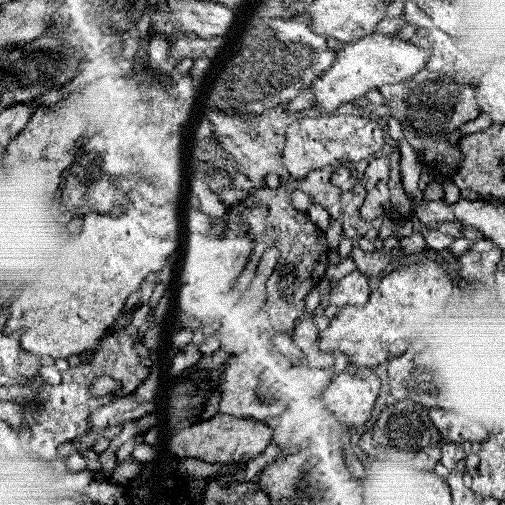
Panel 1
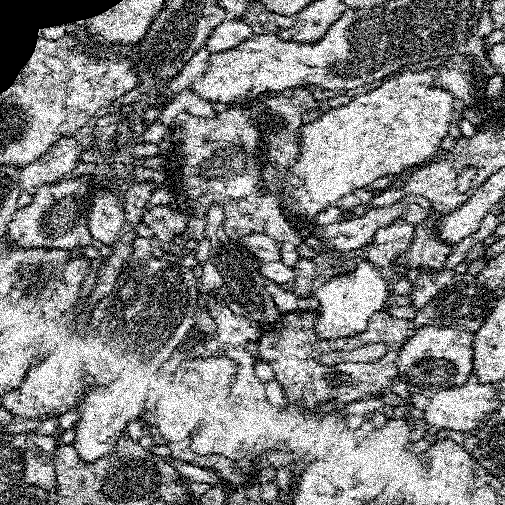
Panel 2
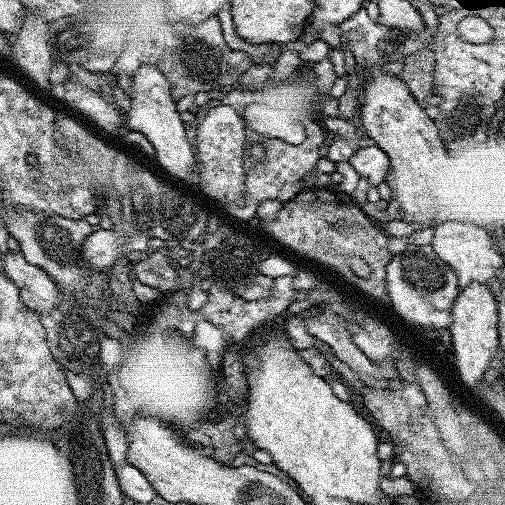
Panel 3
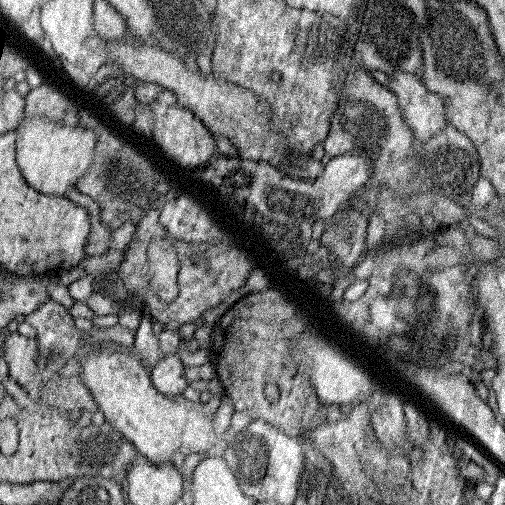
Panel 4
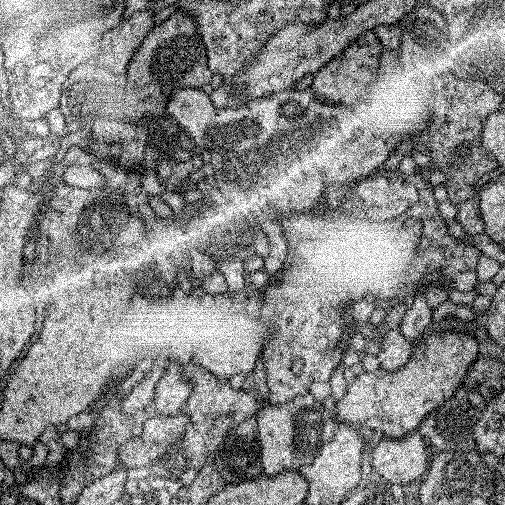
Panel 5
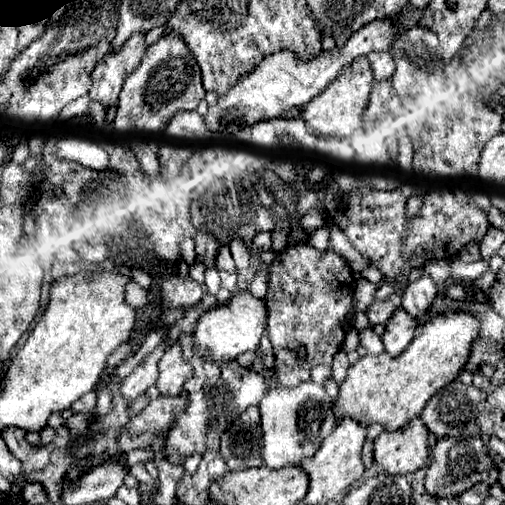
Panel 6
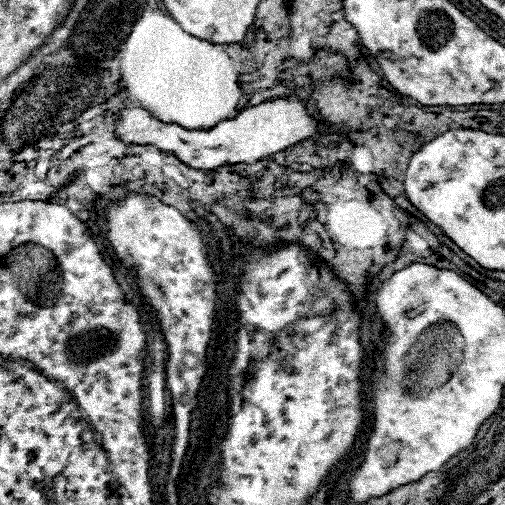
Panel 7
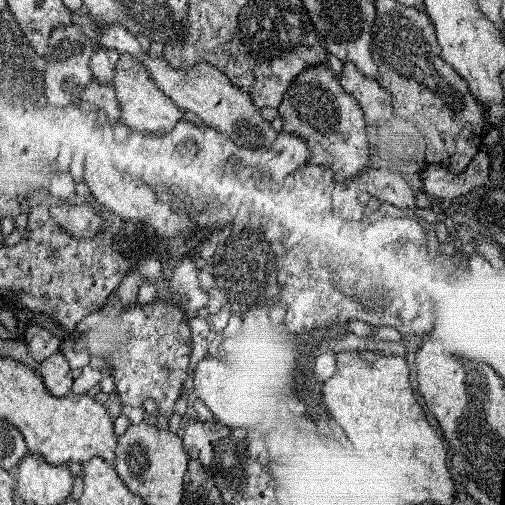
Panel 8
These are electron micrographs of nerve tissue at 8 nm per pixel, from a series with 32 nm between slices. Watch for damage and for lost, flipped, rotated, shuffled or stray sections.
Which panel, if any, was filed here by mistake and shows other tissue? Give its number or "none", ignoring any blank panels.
7

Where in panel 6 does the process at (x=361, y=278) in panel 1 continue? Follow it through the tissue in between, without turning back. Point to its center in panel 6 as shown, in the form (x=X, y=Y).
(x=400, y=332)

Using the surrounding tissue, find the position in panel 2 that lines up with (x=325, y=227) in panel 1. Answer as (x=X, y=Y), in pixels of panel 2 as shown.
(x=283, y=407)

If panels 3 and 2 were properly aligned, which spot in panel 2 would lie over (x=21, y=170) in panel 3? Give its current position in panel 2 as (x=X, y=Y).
(x=8, y=283)

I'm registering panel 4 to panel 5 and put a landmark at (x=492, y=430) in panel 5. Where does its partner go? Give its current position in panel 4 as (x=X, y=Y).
(x=63, y=455)

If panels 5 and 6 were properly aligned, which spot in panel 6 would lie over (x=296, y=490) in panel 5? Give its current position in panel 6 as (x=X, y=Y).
(x=299, y=483)

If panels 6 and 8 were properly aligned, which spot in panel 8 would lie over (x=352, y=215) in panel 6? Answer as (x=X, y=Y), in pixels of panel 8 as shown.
(x=113, y=267)

